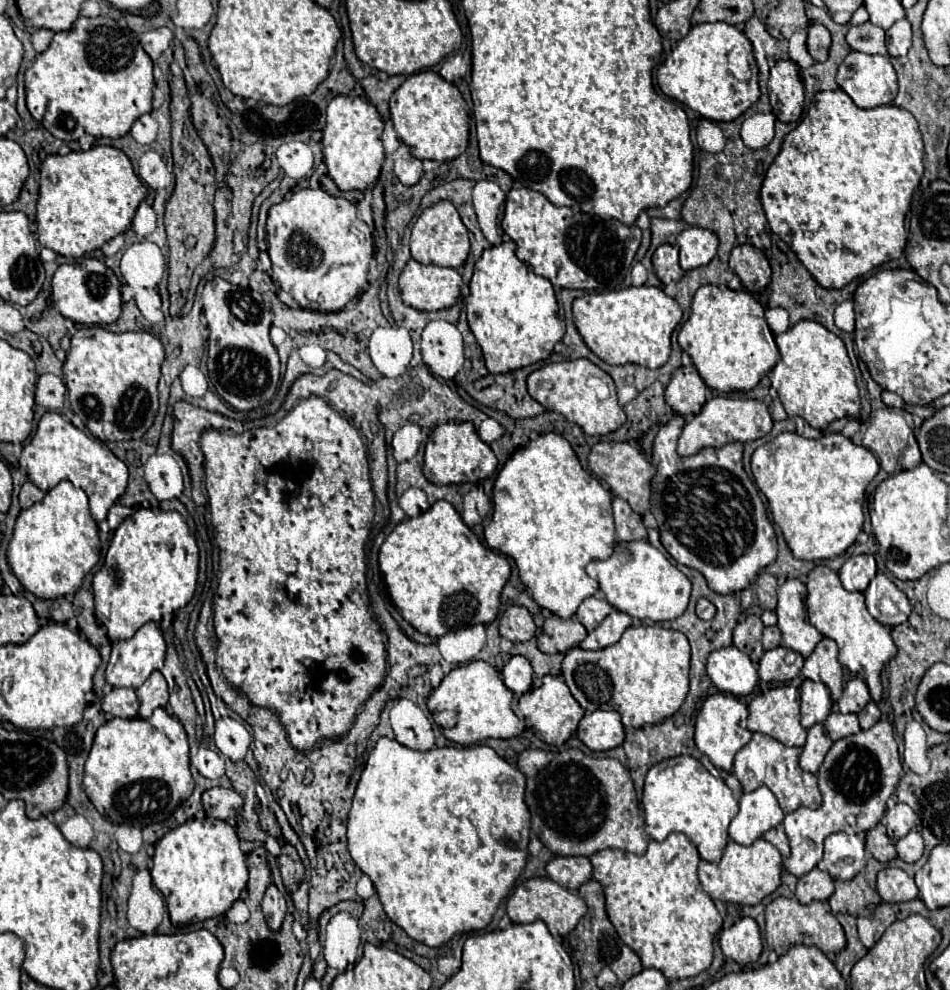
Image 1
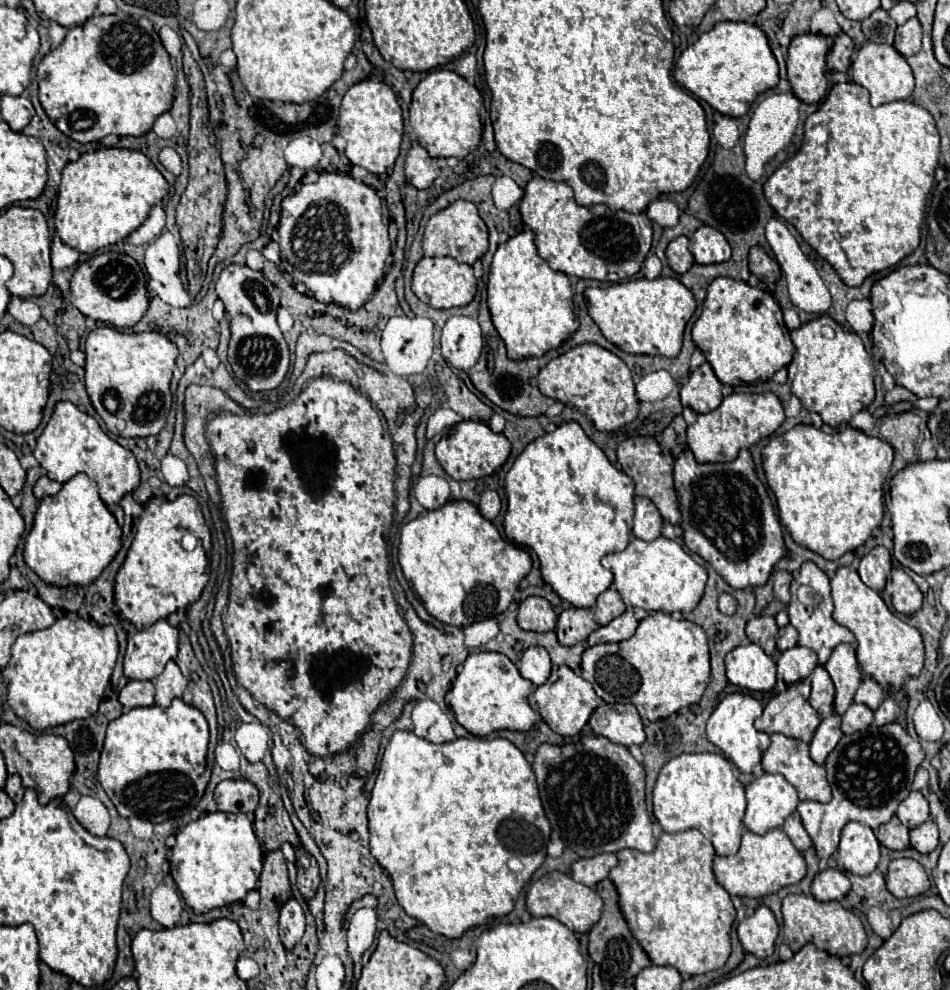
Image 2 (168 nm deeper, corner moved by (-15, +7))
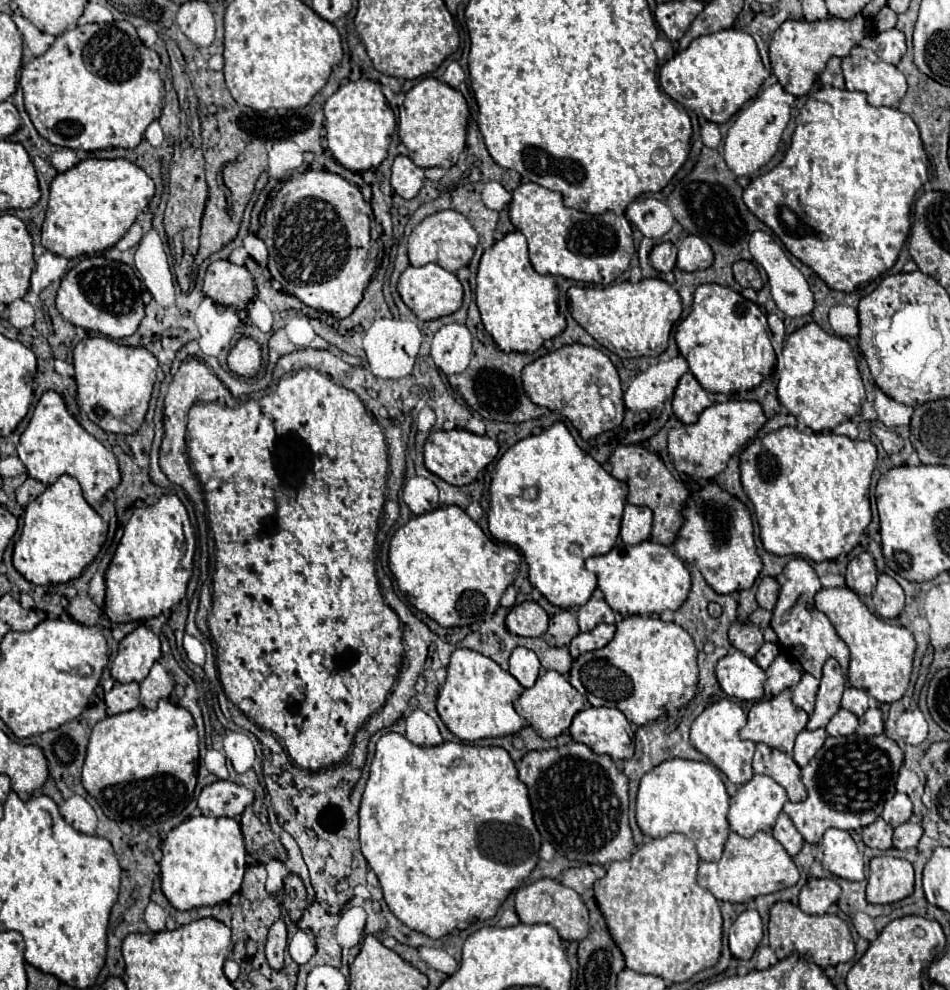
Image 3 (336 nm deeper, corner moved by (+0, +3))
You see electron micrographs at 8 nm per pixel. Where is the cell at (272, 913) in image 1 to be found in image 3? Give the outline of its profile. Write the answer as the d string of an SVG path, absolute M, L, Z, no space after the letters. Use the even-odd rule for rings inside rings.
M277 920L267 934L267 944L265 944L265 954L267 954L267 962L273 970L281 970L283 968L283 956L285 956L285 948L287 948L287 926L283 920Z

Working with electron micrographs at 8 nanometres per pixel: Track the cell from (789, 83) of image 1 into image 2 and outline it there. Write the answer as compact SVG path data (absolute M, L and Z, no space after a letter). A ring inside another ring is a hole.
M804 32L788 46L788 80L794 94L806 104L816 104L826 94L826 56L832 42L832 36Z

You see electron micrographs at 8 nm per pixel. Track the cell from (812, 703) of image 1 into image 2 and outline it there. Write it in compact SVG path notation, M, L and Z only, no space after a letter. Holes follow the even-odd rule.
M816 666L816 670L810 674L812 682L812 692L810 692L810 704L812 708L820 714L820 718L832 716L832 704L834 704L834 684L830 674L826 672L824 666Z

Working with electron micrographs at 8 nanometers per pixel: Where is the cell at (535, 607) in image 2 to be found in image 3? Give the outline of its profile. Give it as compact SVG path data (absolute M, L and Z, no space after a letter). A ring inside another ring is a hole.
M537 602L515 604L507 614L507 628L517 636L543 636L549 616Z

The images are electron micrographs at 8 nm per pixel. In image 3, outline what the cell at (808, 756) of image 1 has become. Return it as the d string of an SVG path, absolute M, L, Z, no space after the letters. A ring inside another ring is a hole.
M817 728L817 730L801 730L797 740L795 740L795 748L793 748L793 760L803 768L823 746L827 738L825 728Z

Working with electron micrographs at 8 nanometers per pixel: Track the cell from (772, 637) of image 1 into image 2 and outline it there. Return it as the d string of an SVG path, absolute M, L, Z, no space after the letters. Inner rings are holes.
M788 624L788 626L780 628L780 632L778 632L778 640L776 640L780 652L784 652L784 650L788 650L788 648L794 648L796 642L798 642L798 634L796 634L796 628L794 628L794 626Z

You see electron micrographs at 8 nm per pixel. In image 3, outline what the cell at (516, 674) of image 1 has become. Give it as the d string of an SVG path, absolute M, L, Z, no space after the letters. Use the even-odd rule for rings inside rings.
M515 648L509 658L509 674L517 678L523 688L531 688L539 674L539 658L529 648Z

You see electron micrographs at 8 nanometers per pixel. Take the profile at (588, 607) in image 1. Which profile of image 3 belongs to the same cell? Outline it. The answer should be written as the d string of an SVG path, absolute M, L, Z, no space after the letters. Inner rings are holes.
M591 598L585 606L581 606L577 610L577 618L579 618L581 632L593 630L601 622L613 624L613 620L615 620L613 618L613 610L609 608L609 604L605 600L597 600L597 598Z

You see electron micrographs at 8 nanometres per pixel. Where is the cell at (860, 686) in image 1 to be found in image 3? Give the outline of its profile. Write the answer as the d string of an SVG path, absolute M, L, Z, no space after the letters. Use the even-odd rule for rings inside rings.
M845 688L843 692L843 700L841 700L841 706L849 712L853 712L855 716L861 716L867 708L869 708L869 696L865 694L865 690L859 690L859 688Z

